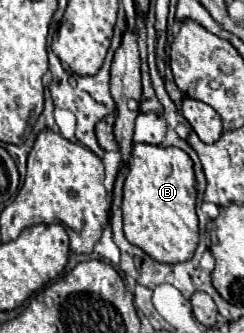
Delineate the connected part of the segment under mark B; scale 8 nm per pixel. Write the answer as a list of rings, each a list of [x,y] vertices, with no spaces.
[[[133,144],[129,172],[123,186],[123,232],[157,262],[177,264],[191,260],[199,242],[199,220],[195,214],[193,160],[181,148]]]

